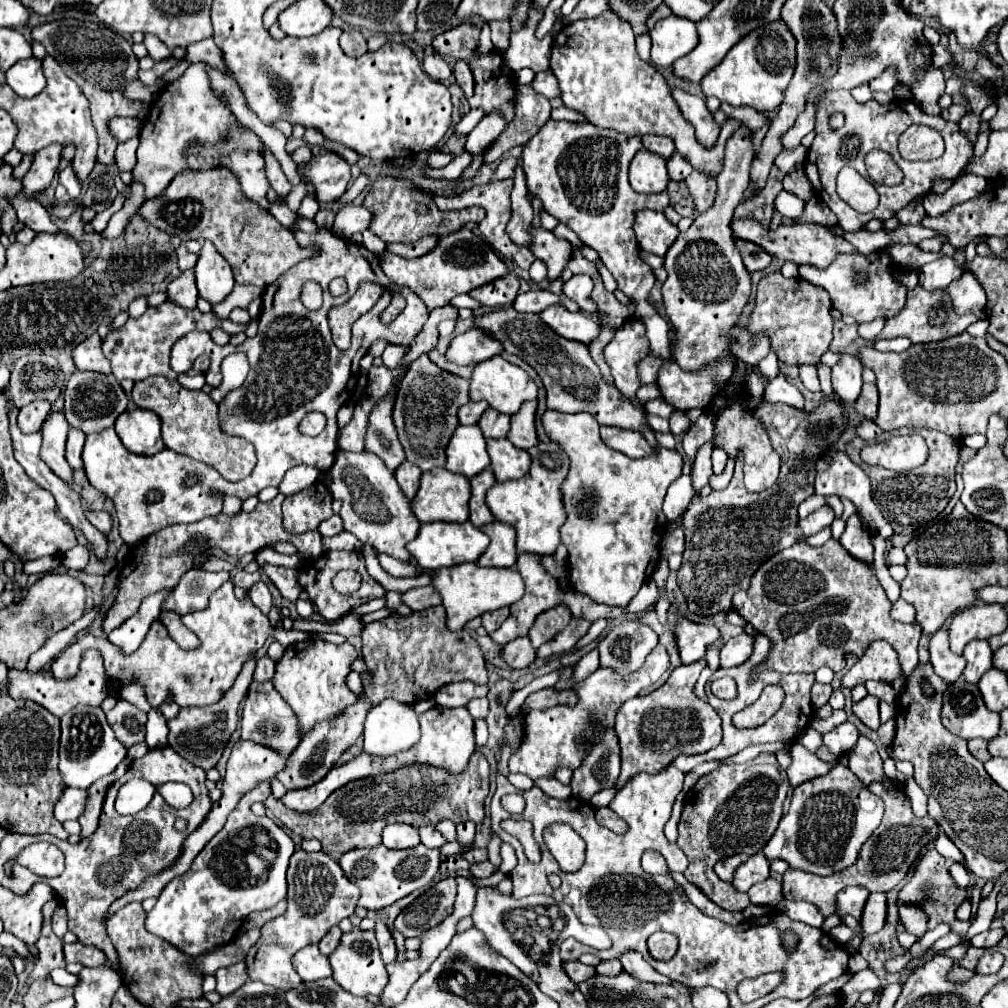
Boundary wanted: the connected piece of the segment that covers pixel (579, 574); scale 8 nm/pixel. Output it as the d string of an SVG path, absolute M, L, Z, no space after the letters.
M545 410L541 422L545 432L549 434L549 440L561 444L561 450L569 456L569 476L561 484L567 512L567 520L561 526L561 542L569 550L569 580L573 584L573 590L589 596L595 604L627 608L657 566L659 544L667 528L667 518L661 510L661 504L669 484L681 476L683 458L679 452L661 447L656 454L639 459L611 450L601 442L599 424L589 413L571 414Z

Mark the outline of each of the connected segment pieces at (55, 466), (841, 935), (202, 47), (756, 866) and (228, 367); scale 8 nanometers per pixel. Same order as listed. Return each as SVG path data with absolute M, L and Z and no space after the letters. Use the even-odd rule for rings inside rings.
M63 410L51 412L41 428L43 444L41 444L41 460L63 480L71 478L71 466L65 460L65 440L67 440L69 424L65 420Z
M839 924L839 926L835 926L835 928L829 932L829 936L831 936L835 942L839 942L839 944L847 944L847 940L853 936L853 930L849 930L847 926Z
M213 38L201 40L201 42L195 42L195 44L187 46L187 56L185 56L185 58L187 58L191 64L193 64L193 62L205 62L205 64L209 64L209 66L213 66L213 68L221 68L221 72L229 74L229 68L227 68L227 64L225 64L225 60L223 60L223 52L221 52L221 48L213 42Z
M757 852L757 854L749 856L749 860L745 864L737 866L733 886L739 892L747 892L753 884L763 882L765 878L769 878L769 860L765 858L765 854Z
M231 354L227 356L221 364L221 372L224 375L224 380L221 384L221 388L213 388L209 392L211 400L213 402L221 402L221 398L229 392L241 386L245 382L245 376L249 372L249 364L247 364L247 358L243 354Z

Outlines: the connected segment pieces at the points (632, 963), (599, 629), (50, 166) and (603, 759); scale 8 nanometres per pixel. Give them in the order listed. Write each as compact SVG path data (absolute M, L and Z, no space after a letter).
M623 952L623 956L619 958L621 966L625 972L629 972L631 976L639 978L639 980L647 980L647 982L669 982L665 976L657 974L645 960L639 952Z
M601 618L593 622L587 634L583 638L581 638L579 642L577 642L575 648L581 649L584 646L590 644L592 641L594 641L603 632L609 622L610 619L605 618Z
M49 144L47 148L35 152L35 160L23 178L23 190L27 194L45 190L51 184L51 178L55 176L61 162L61 152L63 144Z
M605 732L601 744L583 760L583 764L573 772L571 788L573 796L589 802L591 796L603 788L611 788L619 776L619 744L615 732Z

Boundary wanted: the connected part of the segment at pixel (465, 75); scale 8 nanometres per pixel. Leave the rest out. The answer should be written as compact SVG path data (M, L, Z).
M457 60L455 68L453 68L453 76L455 76L457 84L463 88L465 96L471 98L475 92L475 80L473 80L473 72L471 72L469 64L465 64L465 60Z

